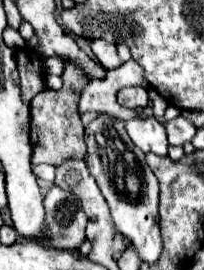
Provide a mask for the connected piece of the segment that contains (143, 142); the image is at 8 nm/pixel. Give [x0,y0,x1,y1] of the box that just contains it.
[125,117,167,155]

